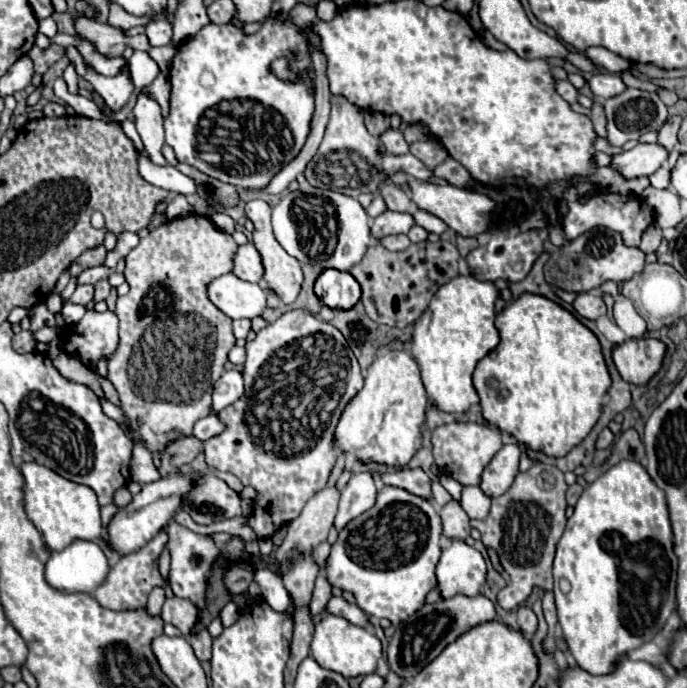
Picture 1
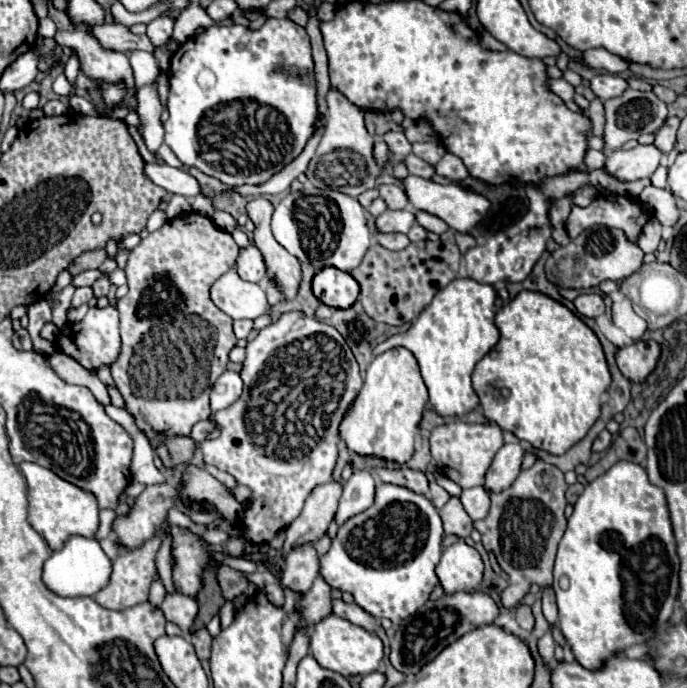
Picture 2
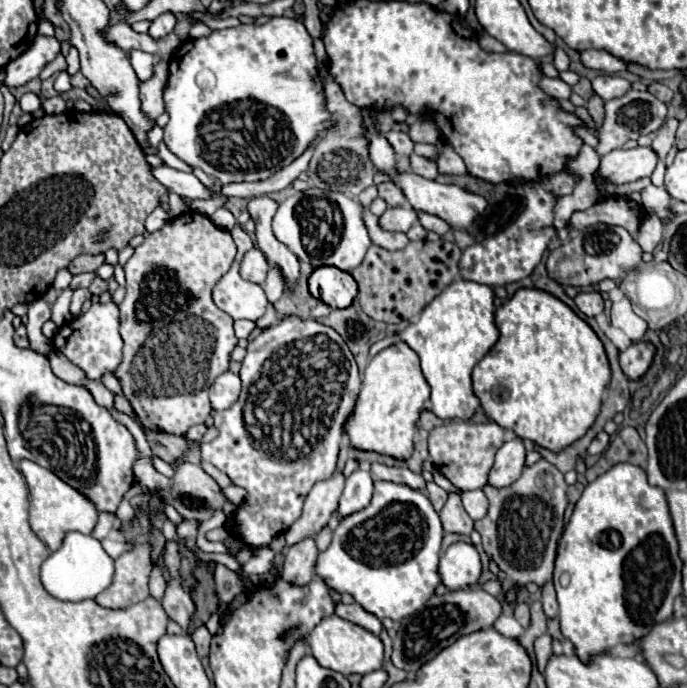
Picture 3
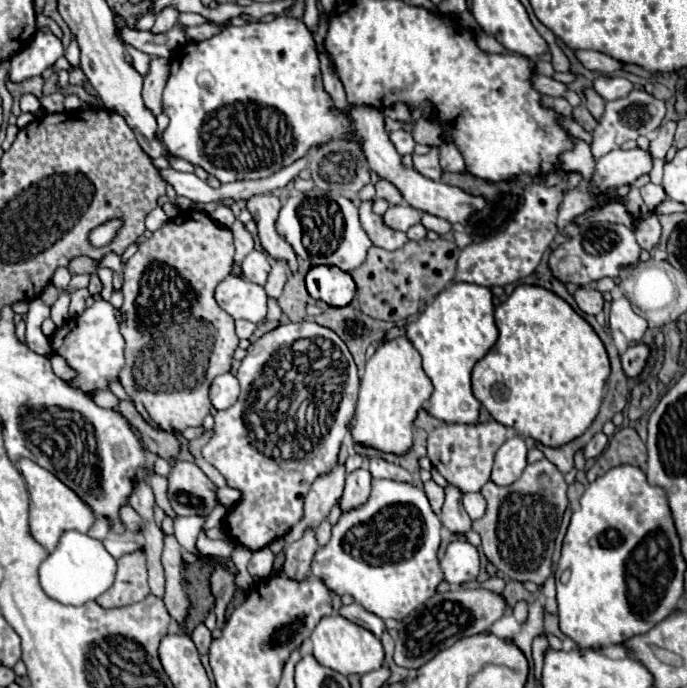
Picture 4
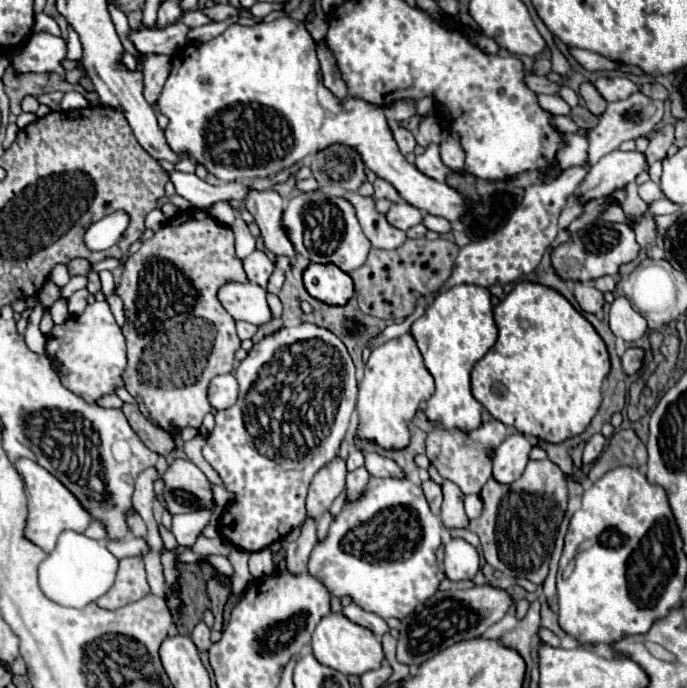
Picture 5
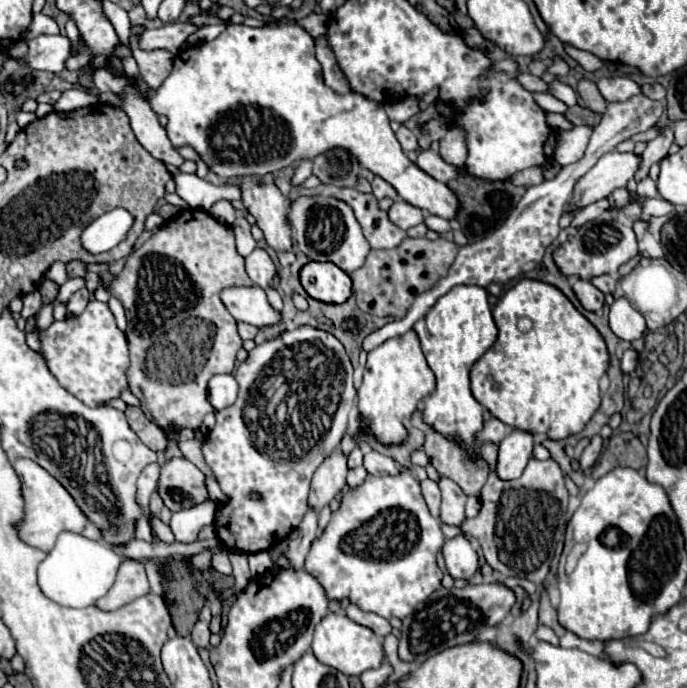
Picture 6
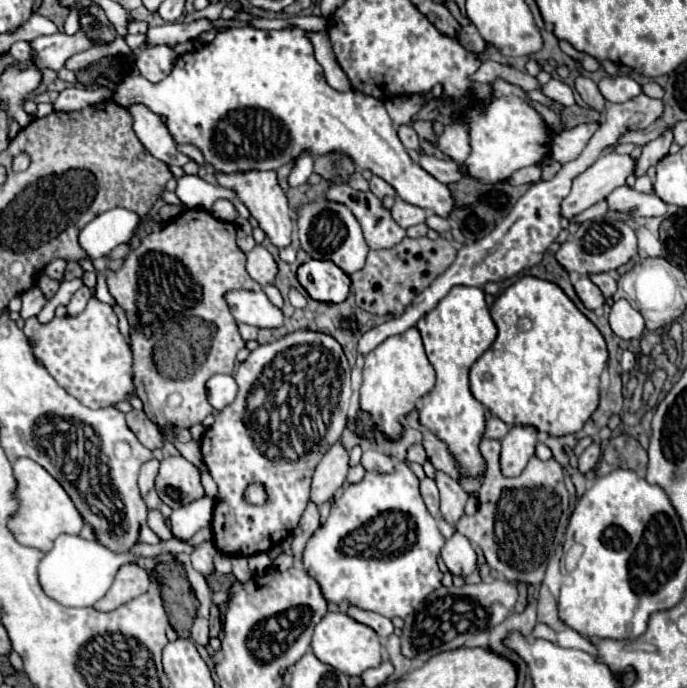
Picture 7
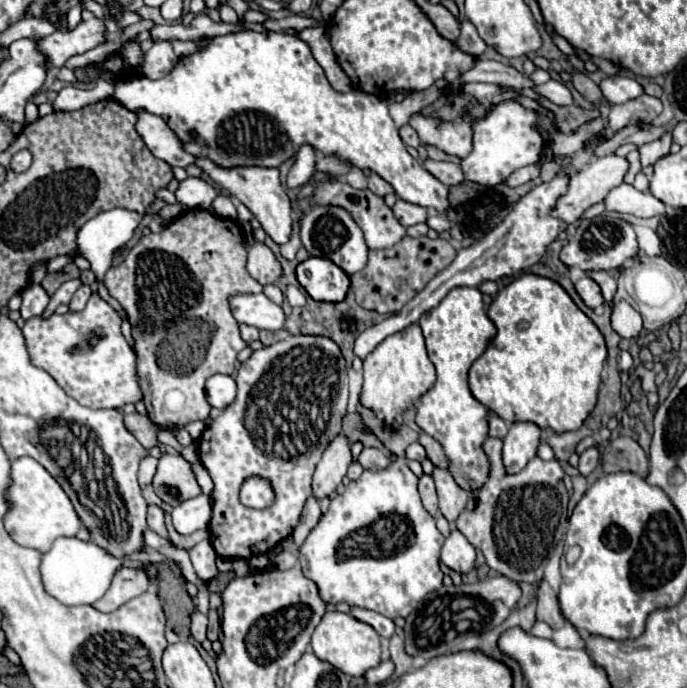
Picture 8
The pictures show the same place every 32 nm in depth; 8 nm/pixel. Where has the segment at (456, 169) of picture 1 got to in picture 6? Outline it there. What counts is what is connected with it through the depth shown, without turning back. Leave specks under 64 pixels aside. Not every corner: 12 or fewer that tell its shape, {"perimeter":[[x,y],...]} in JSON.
{"perimeter":[[450,128],[440,140],[444,162],[464,168],[464,132]]}

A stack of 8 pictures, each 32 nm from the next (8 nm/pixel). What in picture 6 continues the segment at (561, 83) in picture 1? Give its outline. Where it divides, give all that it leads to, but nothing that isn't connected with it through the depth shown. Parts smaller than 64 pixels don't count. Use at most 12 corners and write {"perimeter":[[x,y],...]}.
{"perimeter":[[520,74],[520,82],[530,92],[548,92],[550,88],[542,78]]}

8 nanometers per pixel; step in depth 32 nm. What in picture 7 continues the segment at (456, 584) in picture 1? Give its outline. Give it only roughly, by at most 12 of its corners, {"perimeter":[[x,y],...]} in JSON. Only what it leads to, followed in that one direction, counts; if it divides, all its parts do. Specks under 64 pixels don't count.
{"perimeter":[[454,534],[442,548],[452,576],[466,578],[478,568],[470,540]]}

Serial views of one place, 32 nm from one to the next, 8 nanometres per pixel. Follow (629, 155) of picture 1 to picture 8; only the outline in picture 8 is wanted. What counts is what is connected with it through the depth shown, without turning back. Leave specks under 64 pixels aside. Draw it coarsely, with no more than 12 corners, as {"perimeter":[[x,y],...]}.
{"perimeter":[[592,160],[570,178],[554,216],[576,222],[624,182],[628,160]]}

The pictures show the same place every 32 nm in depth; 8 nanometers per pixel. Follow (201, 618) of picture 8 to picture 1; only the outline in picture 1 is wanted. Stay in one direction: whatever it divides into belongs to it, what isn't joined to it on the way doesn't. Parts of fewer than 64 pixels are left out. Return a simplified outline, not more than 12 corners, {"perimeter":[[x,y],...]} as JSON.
{"perimeter":[[208,630],[190,636],[200,662],[212,658],[212,636]]}

